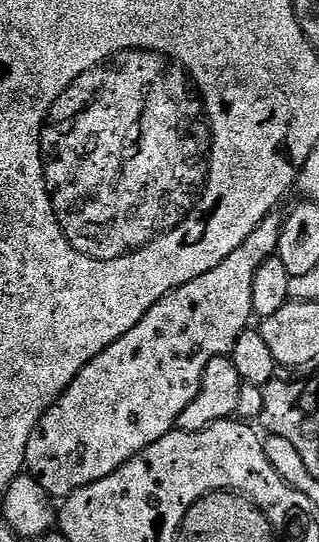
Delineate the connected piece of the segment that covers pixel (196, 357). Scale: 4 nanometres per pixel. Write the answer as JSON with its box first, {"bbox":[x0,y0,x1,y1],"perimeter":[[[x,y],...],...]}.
{"bbox":[25,214,282,500],"perimeter":[[[281,214],[266,215],[264,221],[260,221],[260,225],[256,225],[256,229],[252,229],[248,241],[244,241],[244,245],[240,245],[240,249],[236,249],[236,253],[228,253],[228,257],[224,261],[220,261],[220,265],[216,265],[216,269],[204,273],[204,277],[196,277],[196,281],[188,281],[188,285],[180,285],[180,289],[176,289],[160,301],[156,301],[156,305],[152,305],[152,309],[148,309],[148,313],[144,313],[144,317],[135,327],[128,329],[128,333],[124,333],[115,343],[108,345],[108,349],[104,349],[104,353],[100,353],[88,365],[84,365],[84,369],[80,369],[80,373],[72,381],[72,385],[68,385],[68,389],[64,389],[64,393],[47,409],[44,417],[40,417],[36,429],[32,429],[32,437],[28,437],[25,470],[33,479],[40,481],[40,485],[44,485],[44,489],[49,495],[54,496],[55,500],[67,499],[72,493],[116,473],[116,469],[120,469],[129,459],[136,457],[144,449],[148,449],[148,445],[160,441],[160,437],[164,437],[177,428],[180,413],[184,413],[184,409],[188,409],[188,405],[192,405],[192,397],[196,397],[196,393],[200,393],[200,385],[204,377],[204,369],[208,369],[208,361],[212,361],[212,357],[229,355],[234,350],[238,338],[251,326],[250,319],[252,320],[254,315],[252,280],[256,277],[256,269],[260,269],[260,265],[264,265],[266,259],[275,258],[282,232],[282,221]]]}

